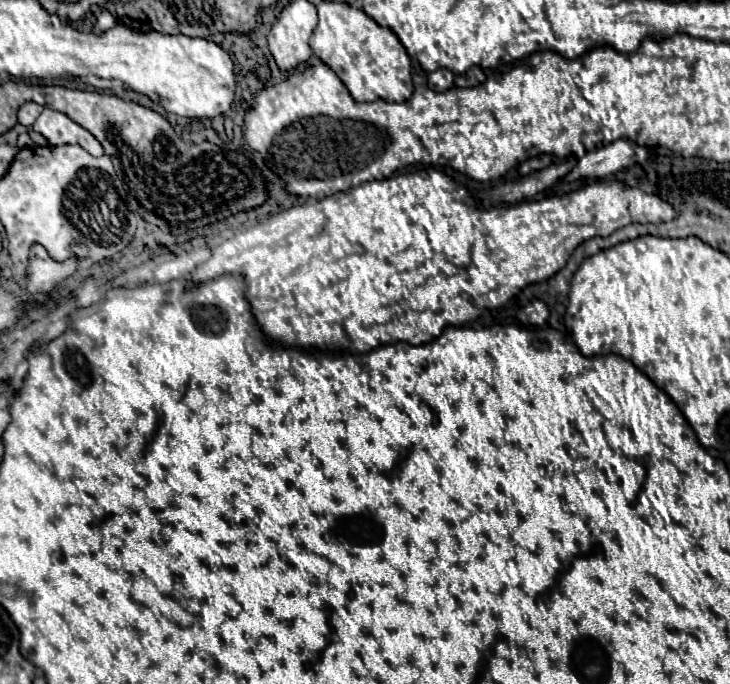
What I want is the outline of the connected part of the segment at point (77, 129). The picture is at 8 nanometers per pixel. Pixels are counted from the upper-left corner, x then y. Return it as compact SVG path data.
M44 108L44 112L34 122L34 132L42 134L50 146L80 144L92 156L104 154L100 142L88 130L84 130L80 124L70 120L66 114L56 112L52 108Z

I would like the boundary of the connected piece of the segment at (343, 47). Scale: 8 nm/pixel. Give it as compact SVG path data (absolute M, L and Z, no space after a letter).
M322 2L318 6L318 26L310 38L312 52L328 64L358 102L406 102L414 92L412 62L388 28L378 26L362 10L340 2Z

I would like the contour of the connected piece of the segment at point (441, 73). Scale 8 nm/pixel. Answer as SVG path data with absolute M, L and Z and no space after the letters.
M440 68L440 70L434 70L428 74L428 86L436 92L444 92L448 88L454 86L454 74L446 68Z

